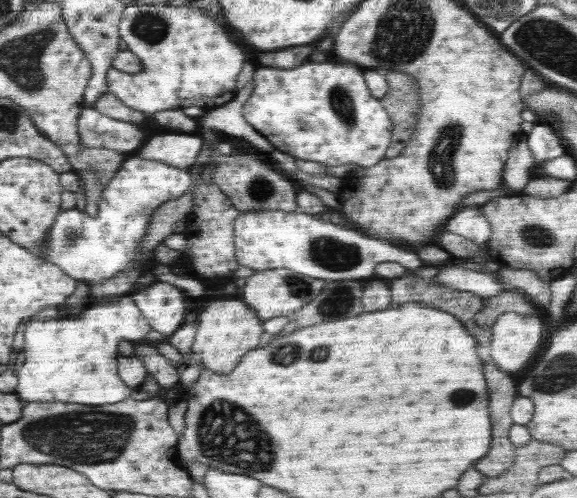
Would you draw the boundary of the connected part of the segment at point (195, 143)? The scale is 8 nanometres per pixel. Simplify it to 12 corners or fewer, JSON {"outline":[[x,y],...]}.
{"outline":[[167,132],[144,141],[138,157],[189,170],[199,134]]}

